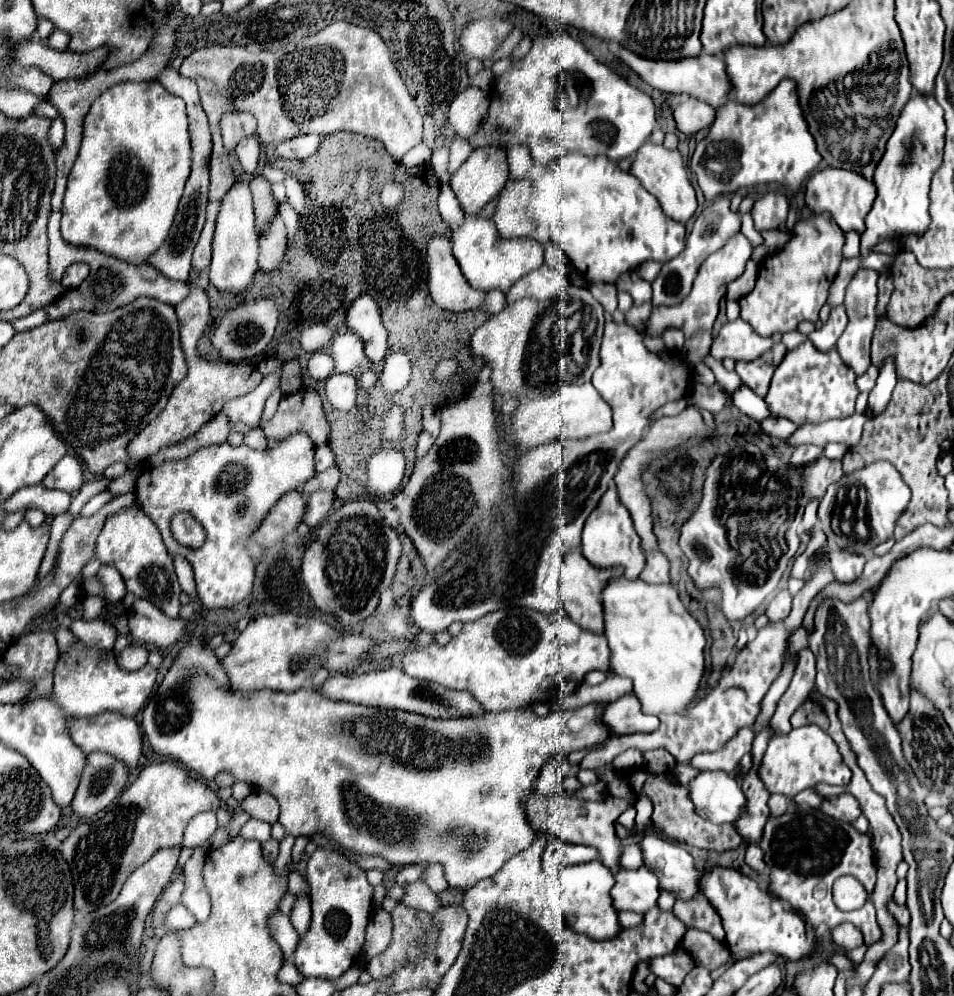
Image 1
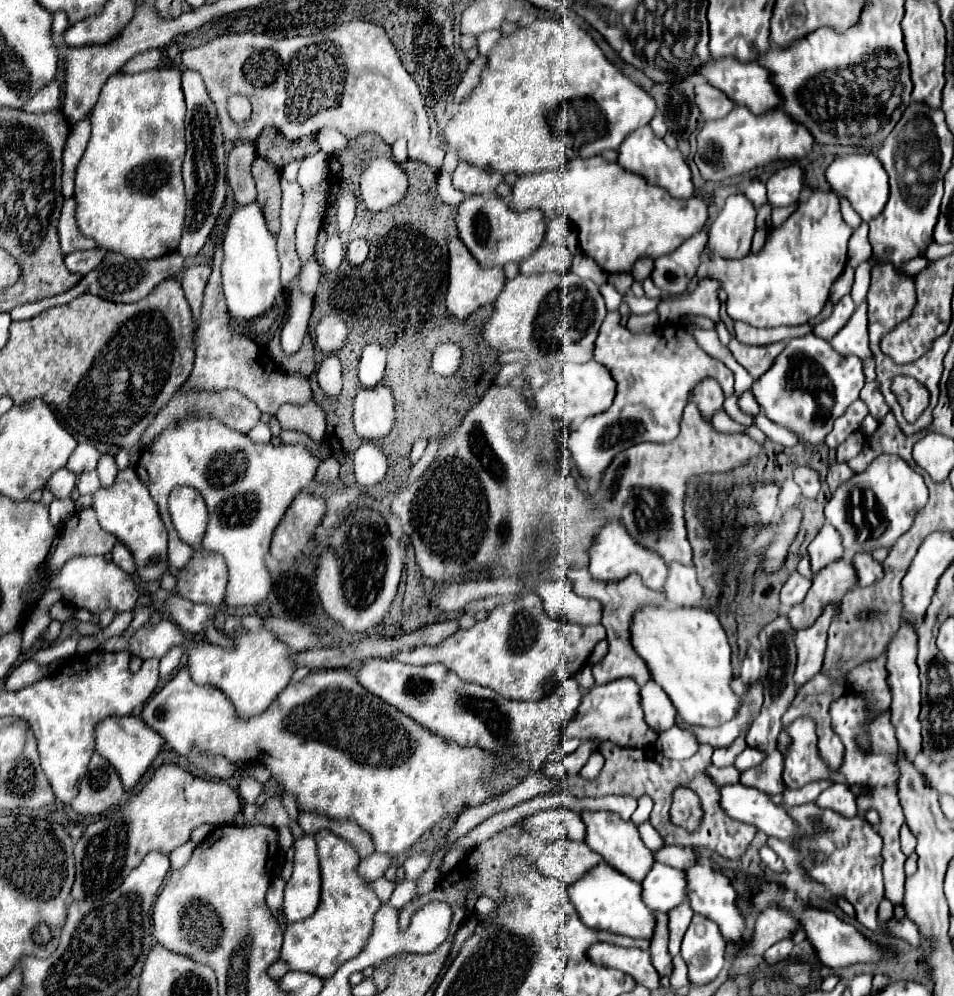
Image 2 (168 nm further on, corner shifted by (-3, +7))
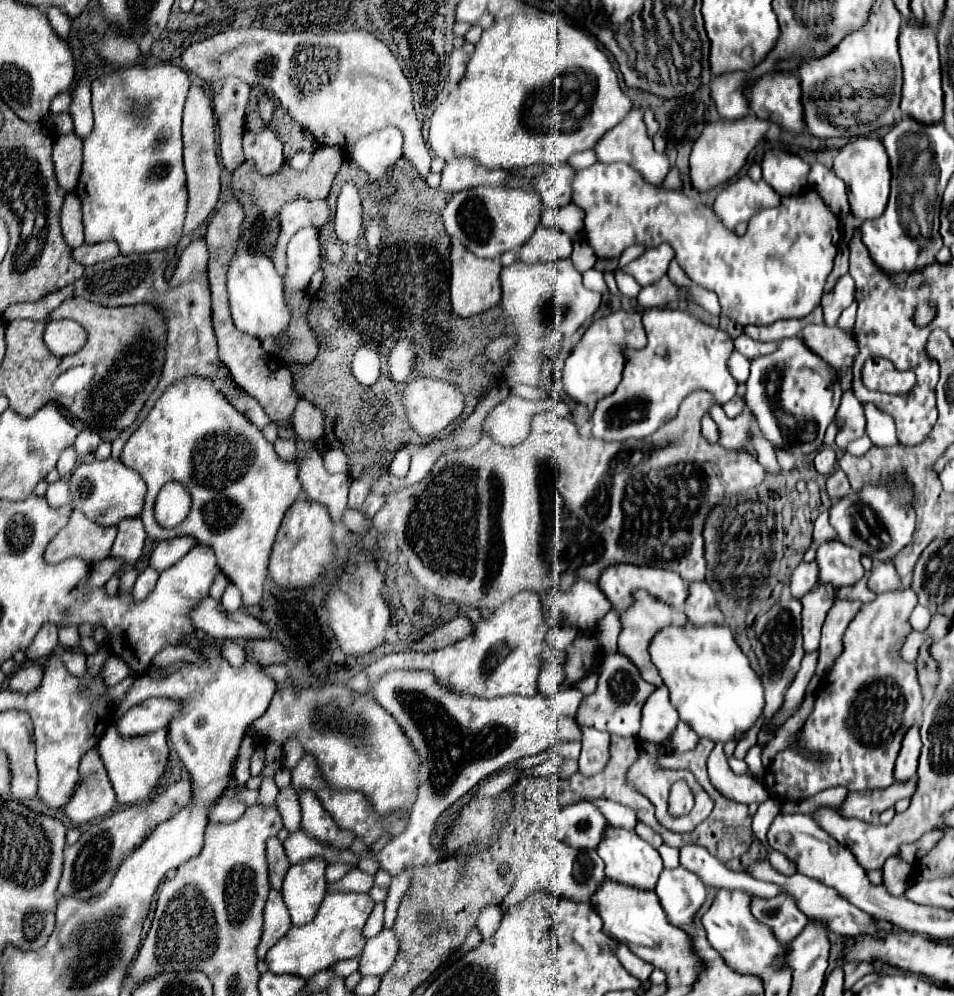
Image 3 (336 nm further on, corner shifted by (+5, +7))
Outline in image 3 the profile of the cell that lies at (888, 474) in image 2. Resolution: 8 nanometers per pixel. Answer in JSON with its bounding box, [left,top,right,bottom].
[830,478,916,562]

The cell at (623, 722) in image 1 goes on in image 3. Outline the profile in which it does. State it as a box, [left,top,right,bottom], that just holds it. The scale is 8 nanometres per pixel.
[640,686,678,742]

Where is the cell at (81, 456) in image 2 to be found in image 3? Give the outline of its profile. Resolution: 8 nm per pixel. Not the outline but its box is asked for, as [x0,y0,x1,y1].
[74,428,102,458]

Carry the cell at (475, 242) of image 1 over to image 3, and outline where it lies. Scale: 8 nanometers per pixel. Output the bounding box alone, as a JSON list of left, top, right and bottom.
[442,186,542,258]

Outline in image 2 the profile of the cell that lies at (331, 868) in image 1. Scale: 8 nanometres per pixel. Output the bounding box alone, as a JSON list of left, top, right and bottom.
[280,832,380,978]

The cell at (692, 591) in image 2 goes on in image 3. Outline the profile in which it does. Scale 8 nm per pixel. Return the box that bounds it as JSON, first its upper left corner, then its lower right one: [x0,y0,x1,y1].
[686,582,724,626]

